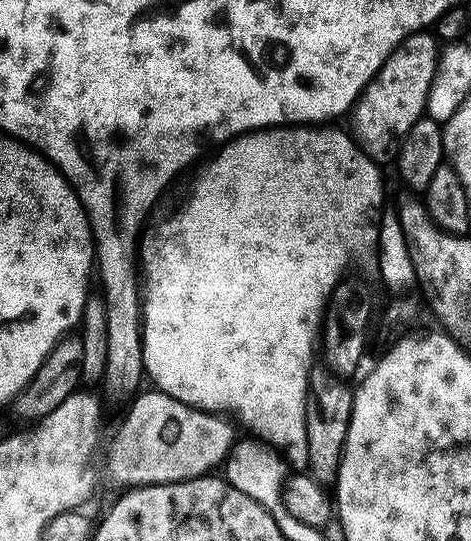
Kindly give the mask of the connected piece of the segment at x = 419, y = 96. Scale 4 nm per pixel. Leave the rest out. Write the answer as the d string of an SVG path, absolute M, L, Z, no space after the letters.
M432 33L408 34L393 49L391 56L379 68L377 75L367 84L356 106L351 111L353 118L352 137L361 151L372 162L392 163L406 132L425 114L427 92L431 88L431 76L435 76L435 64L439 53L439 42Z

